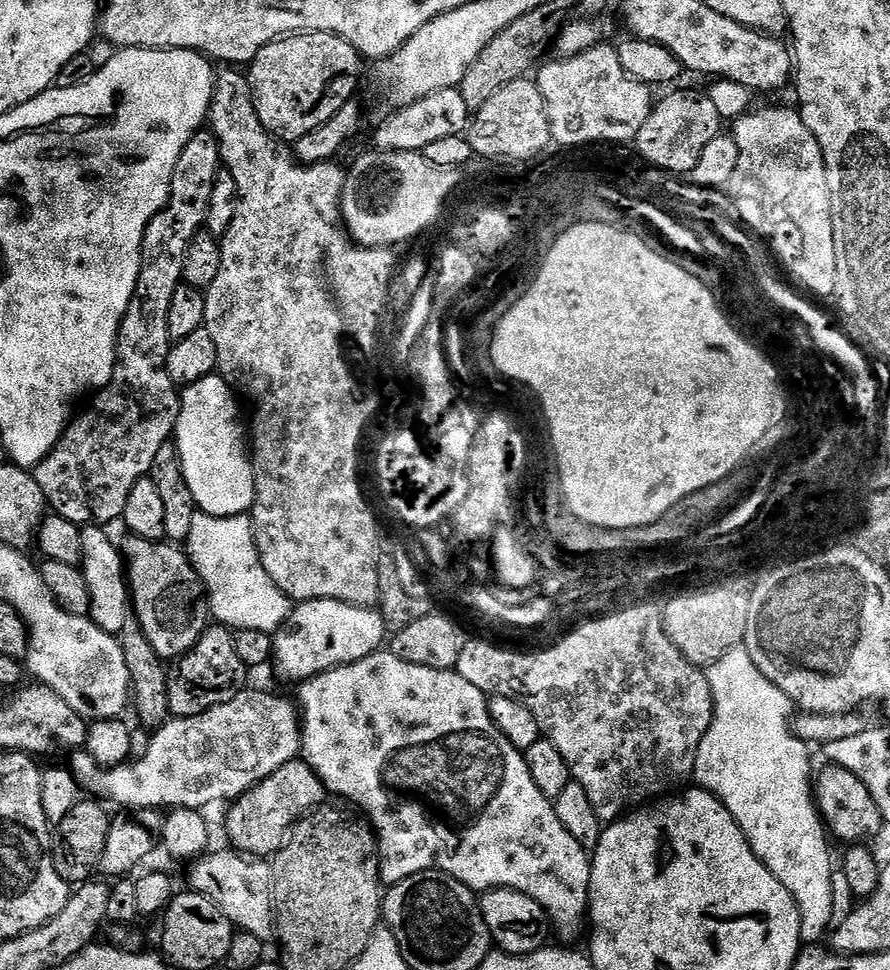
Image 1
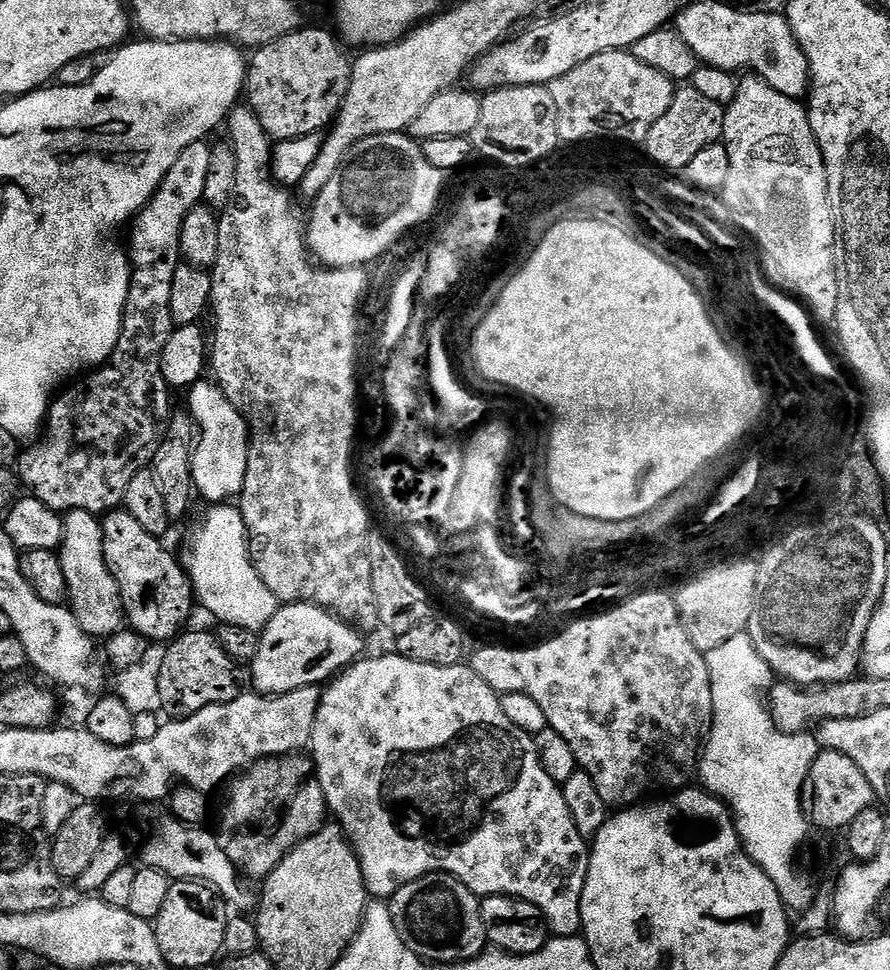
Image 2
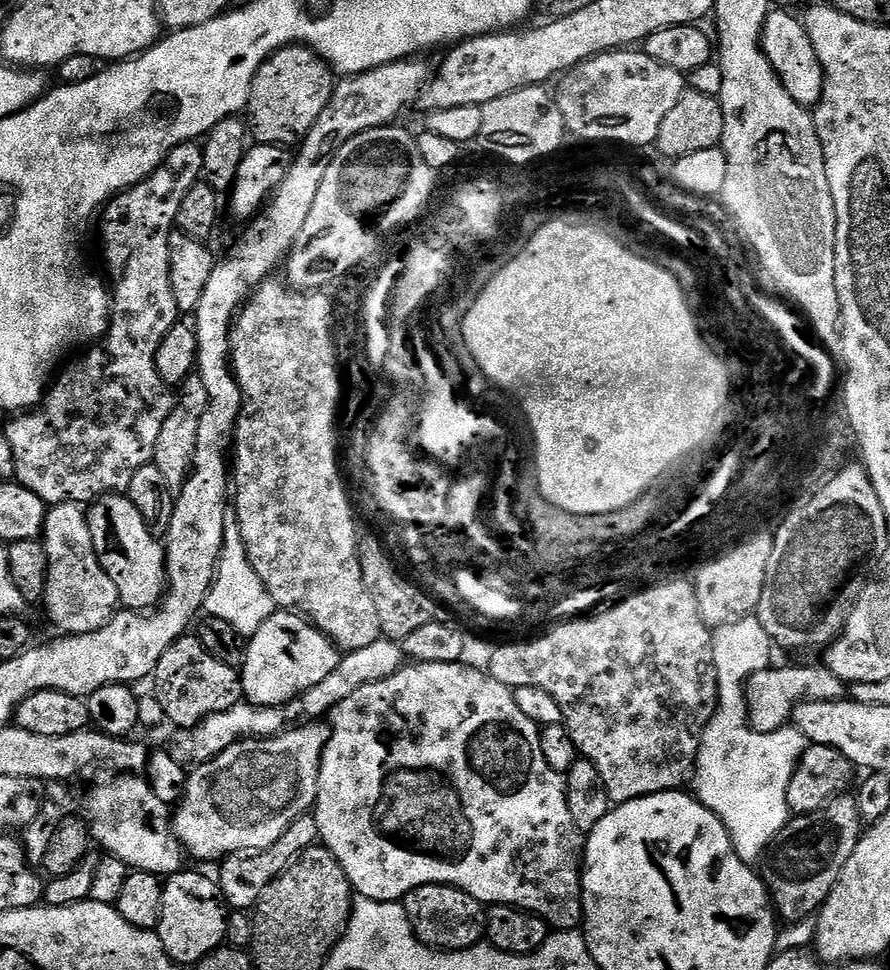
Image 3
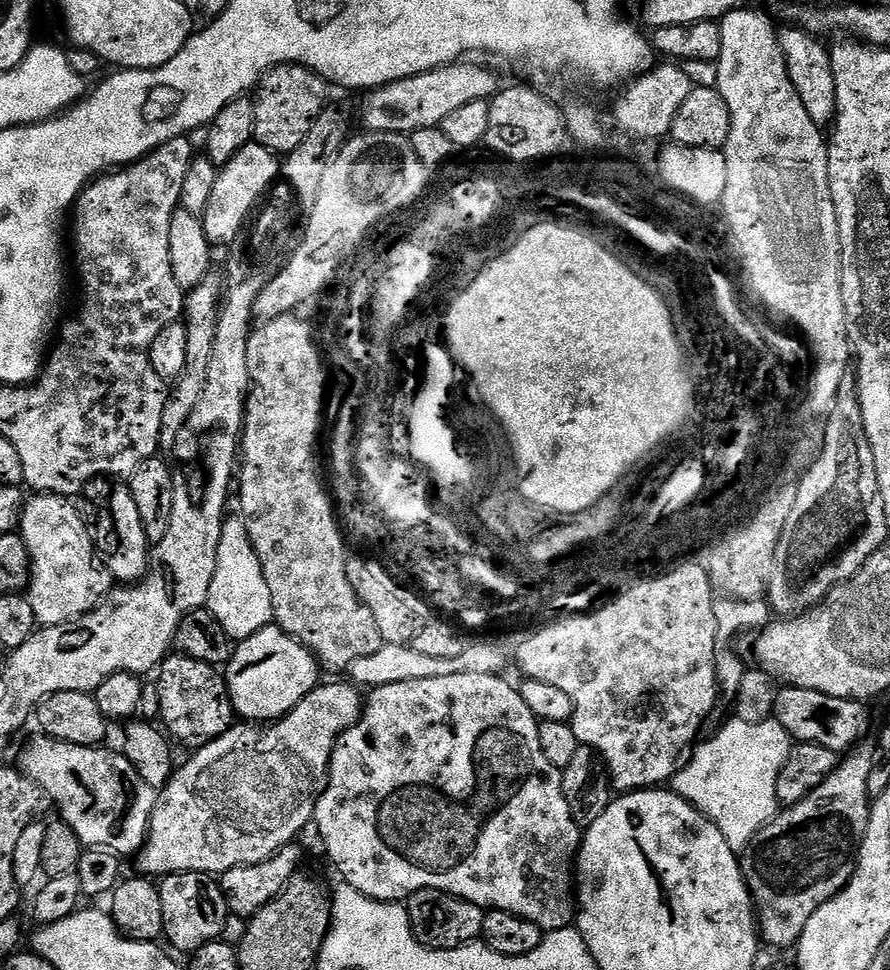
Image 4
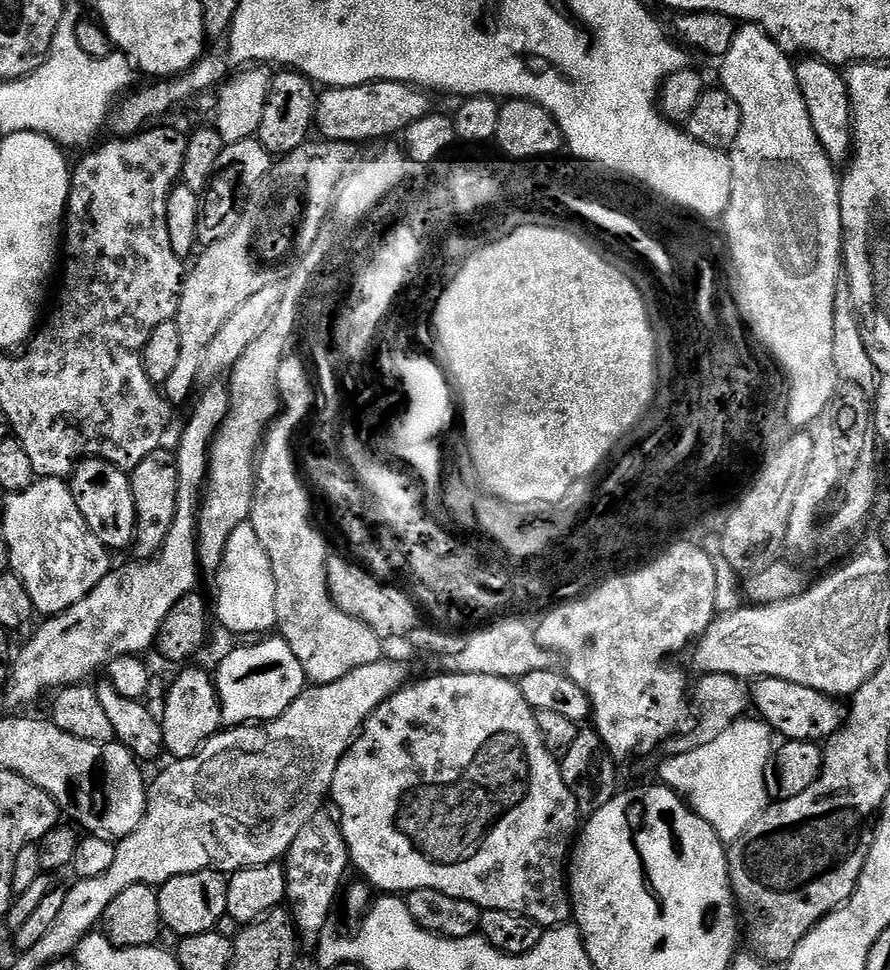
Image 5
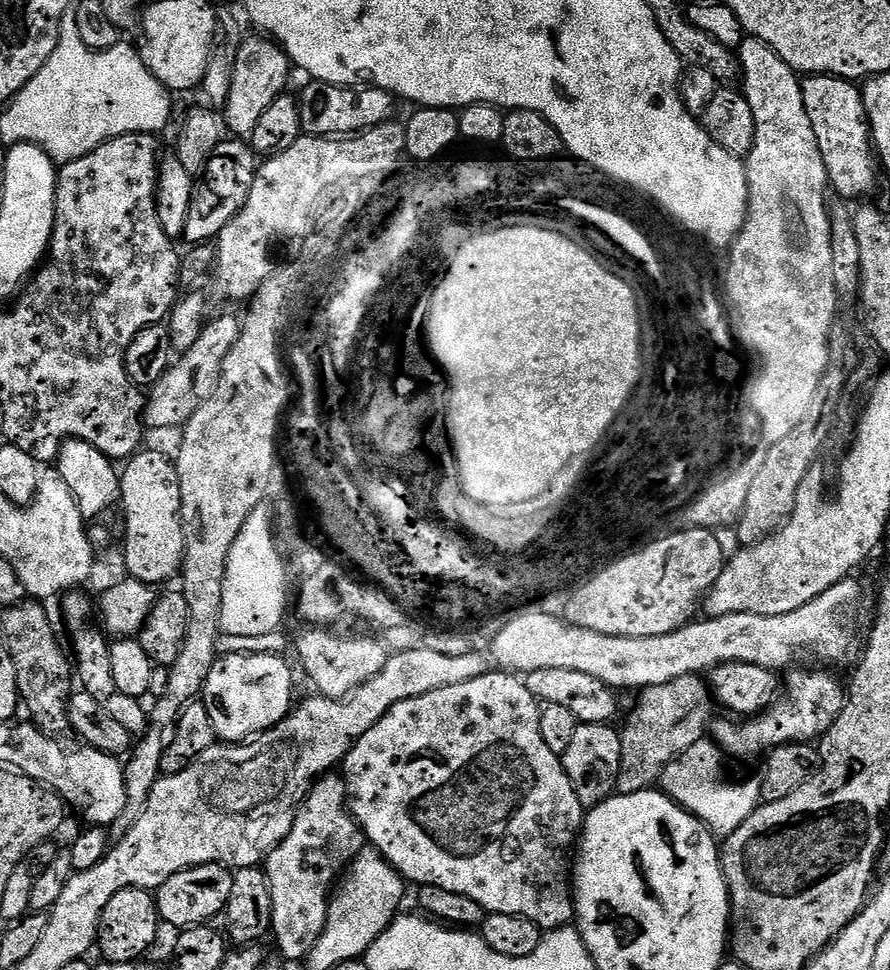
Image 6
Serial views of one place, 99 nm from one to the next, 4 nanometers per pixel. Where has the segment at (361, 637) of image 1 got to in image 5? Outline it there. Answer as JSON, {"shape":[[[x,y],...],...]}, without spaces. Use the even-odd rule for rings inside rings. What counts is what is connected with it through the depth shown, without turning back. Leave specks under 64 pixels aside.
{"shape":[[[273,638],[273,640],[264,640],[261,644],[252,644],[249,648],[236,648],[224,661],[220,664],[220,669],[215,669],[214,679],[216,681],[216,693],[220,699],[220,719],[225,725],[228,726],[252,726],[257,722],[267,722],[270,720],[277,720],[277,718],[286,711],[289,706],[294,703],[298,697],[300,697],[301,692],[304,691],[306,687],[306,681],[304,678],[304,671],[302,666],[298,666],[298,658],[294,658],[294,650],[290,650],[290,646],[285,640],[279,638]]]}

